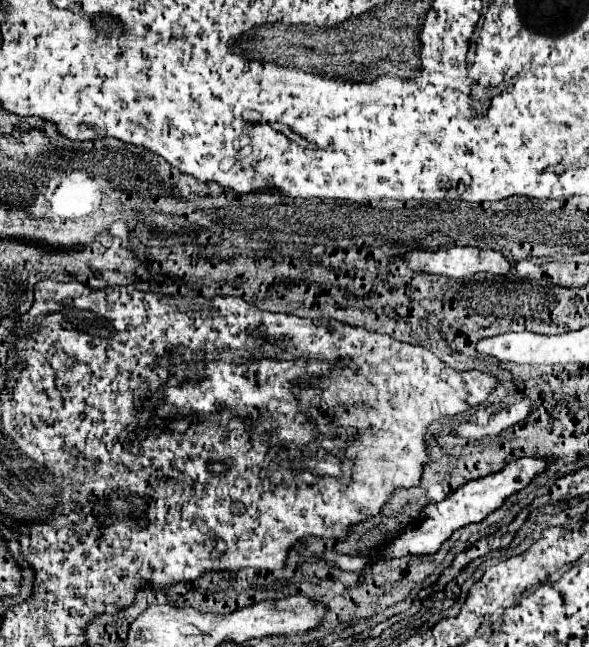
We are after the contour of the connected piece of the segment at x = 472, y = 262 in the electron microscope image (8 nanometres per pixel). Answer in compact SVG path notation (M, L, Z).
M452 247L446 251L412 251L406 255L406 263L412 269L446 275L446 277L468 277L478 271L506 275L510 263L498 251L484 251L476 247Z

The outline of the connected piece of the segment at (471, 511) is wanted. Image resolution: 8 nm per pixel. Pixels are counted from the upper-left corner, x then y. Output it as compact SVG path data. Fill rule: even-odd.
M536 457L518 459L518 461L510 463L510 465L506 465L498 473L486 475L482 479L468 481L466 485L462 485L456 491L452 491L444 501L426 505L420 511L420 515L414 517L414 521L408 527L402 527L396 535L388 537L384 541L384 545L374 547L370 551L358 551L354 555L344 555L344 553L338 553L338 551L326 551L322 555L322 559L326 561L326 565L338 567L342 571L364 571L364 569L376 565L378 559L396 559L396 557L408 557L408 555L428 555L428 553L434 553L434 551L438 551L438 547L456 529L460 529L464 525L470 525L470 523L482 521L488 513L492 513L494 509L498 509L506 497L510 497L512 493L518 493L522 487L526 487L538 473L542 473L546 469L546 465L548 465L546 459L536 459Z

